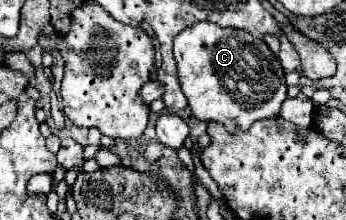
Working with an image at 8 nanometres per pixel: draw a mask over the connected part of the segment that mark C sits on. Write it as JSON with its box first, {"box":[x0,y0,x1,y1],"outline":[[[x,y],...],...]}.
{"box":[174,22,286,132],"outline":[[[200,22],[176,36],[174,58],[182,92],[188,98],[188,106],[198,120],[220,122],[228,132],[234,132],[236,128],[248,130],[256,120],[276,118],[280,114],[280,106],[286,100],[284,70],[264,40],[254,38],[244,30],[220,28],[212,22]]]}

